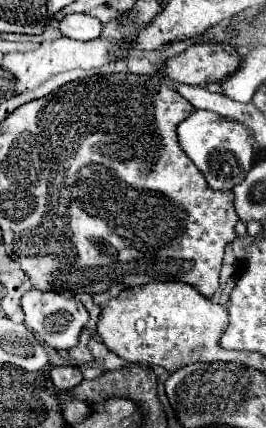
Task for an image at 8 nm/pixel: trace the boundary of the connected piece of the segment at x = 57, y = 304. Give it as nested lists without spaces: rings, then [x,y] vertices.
[[[27,291],[21,299],[21,309],[25,313],[25,325],[39,337],[39,341],[57,351],[69,351],[75,347],[79,343],[79,333],[89,319],[87,309],[79,301],[55,291]]]

